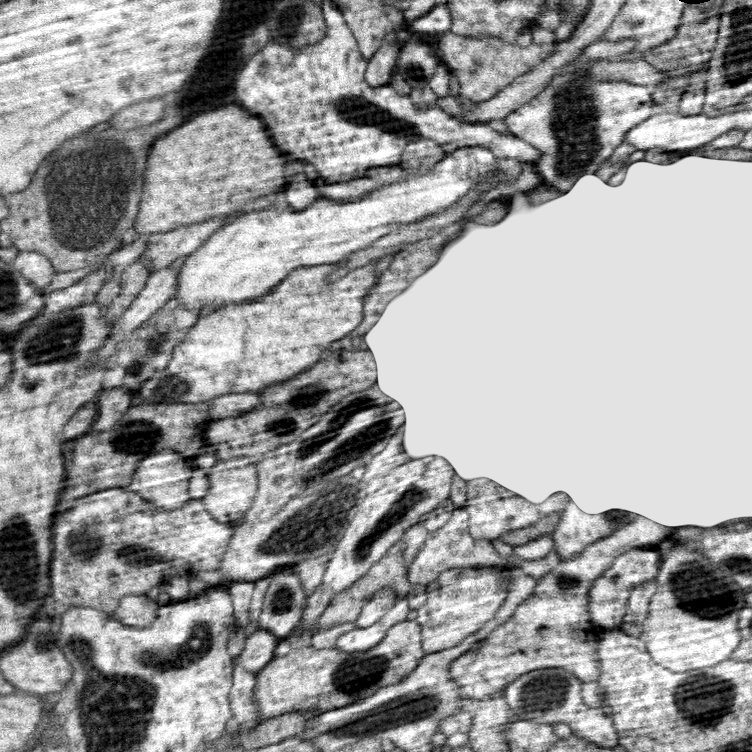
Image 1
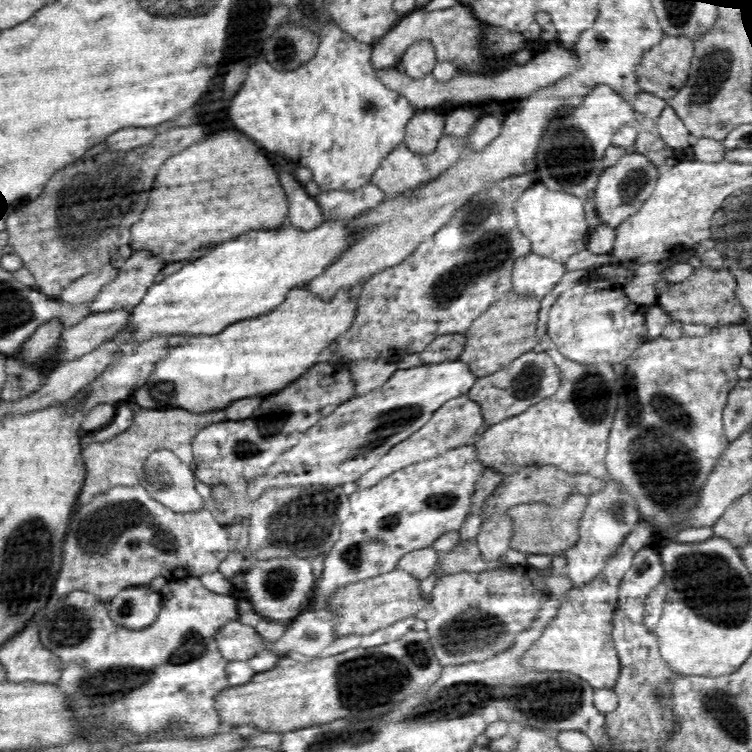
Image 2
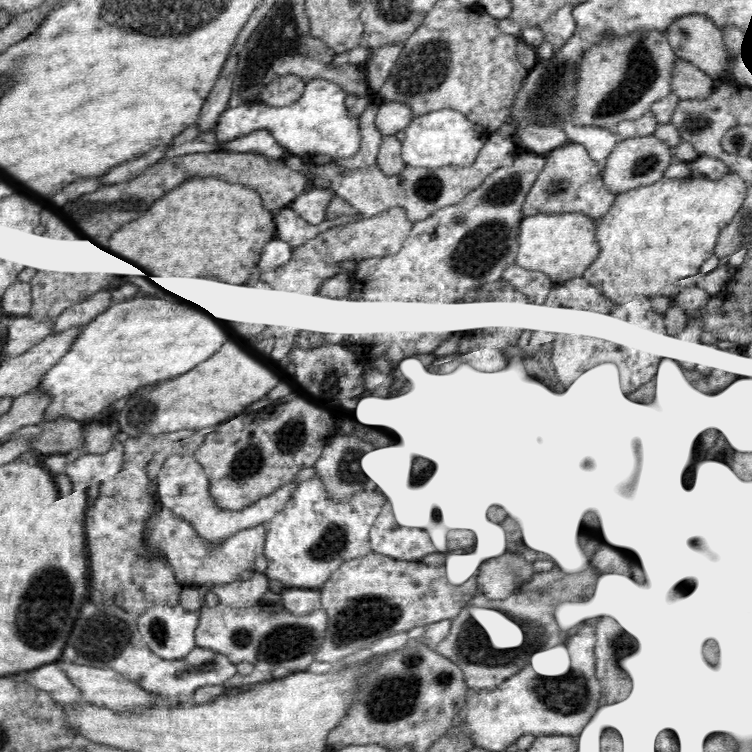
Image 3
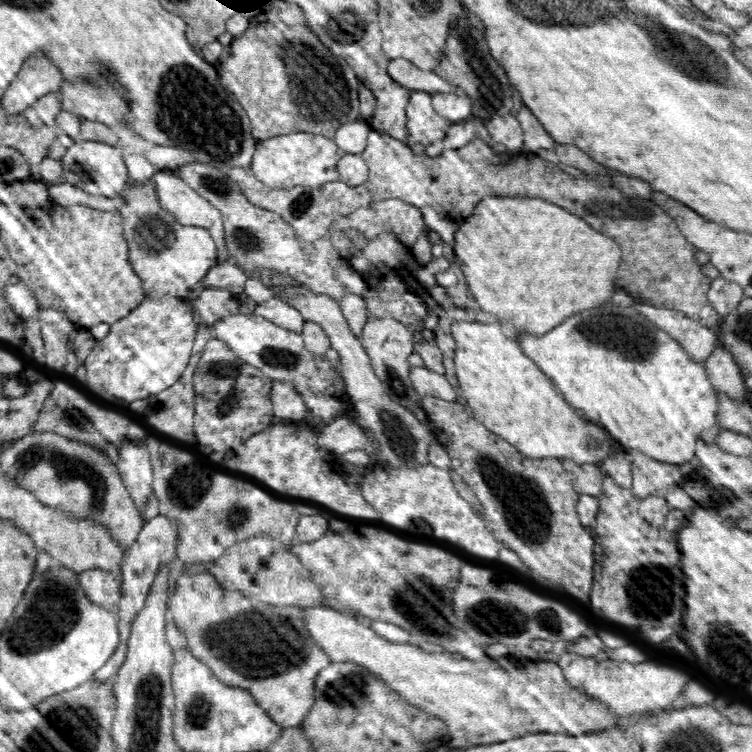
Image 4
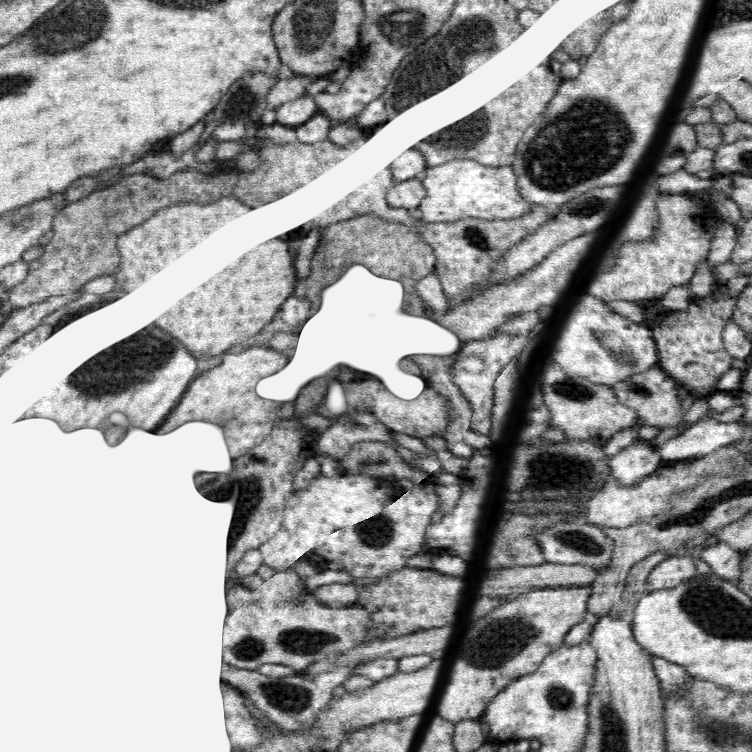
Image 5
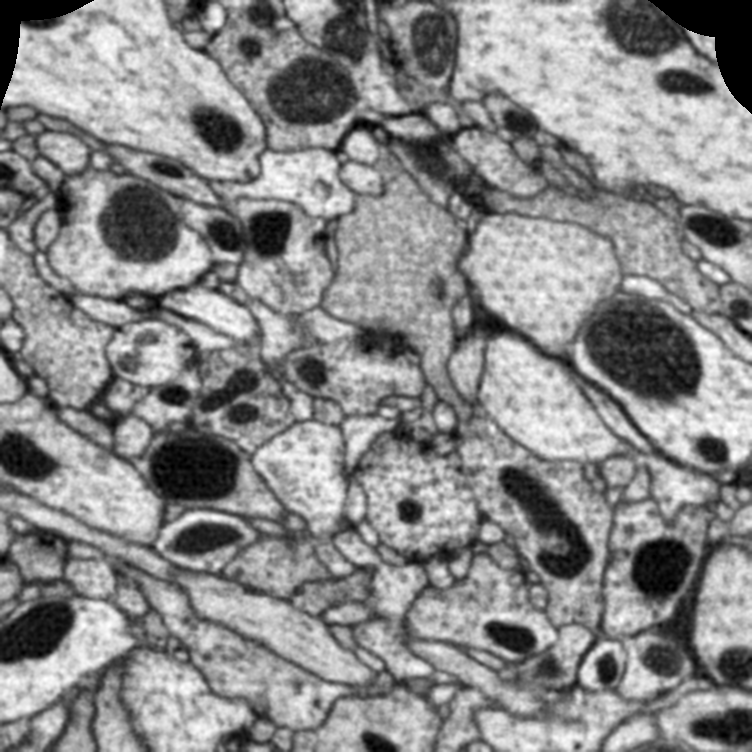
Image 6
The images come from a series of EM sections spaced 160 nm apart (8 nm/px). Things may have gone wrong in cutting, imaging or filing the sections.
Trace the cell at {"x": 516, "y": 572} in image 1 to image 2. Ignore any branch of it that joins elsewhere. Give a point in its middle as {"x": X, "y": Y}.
{"x": 438, "y": 725}

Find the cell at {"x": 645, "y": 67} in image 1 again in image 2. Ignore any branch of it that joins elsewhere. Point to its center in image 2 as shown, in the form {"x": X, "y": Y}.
{"x": 532, "y": 73}

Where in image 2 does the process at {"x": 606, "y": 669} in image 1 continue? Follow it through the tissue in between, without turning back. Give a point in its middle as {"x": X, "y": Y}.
{"x": 734, "y": 717}

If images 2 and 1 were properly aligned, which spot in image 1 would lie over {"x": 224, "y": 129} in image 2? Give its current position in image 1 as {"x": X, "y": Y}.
{"x": 224, "y": 118}

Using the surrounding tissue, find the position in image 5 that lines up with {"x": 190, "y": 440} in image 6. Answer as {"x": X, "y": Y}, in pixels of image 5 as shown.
{"x": 563, "y": 438}

